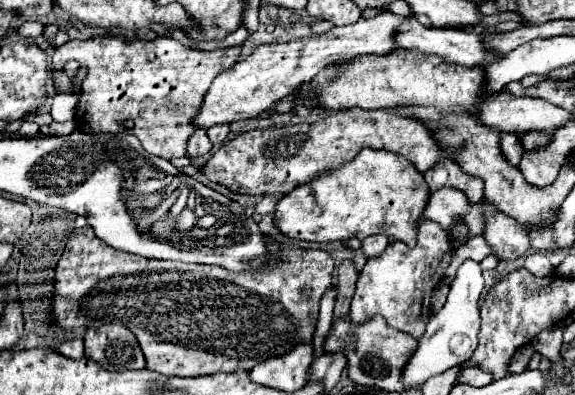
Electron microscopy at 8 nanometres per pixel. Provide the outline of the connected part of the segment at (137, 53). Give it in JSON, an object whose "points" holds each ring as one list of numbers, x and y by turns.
{"points":[[105,34,57,46,51,62,55,70,63,70,67,60,77,60,89,70,75,114,81,132,117,134,127,130,123,120,133,120,135,126,131,132,139,138,143,148,149,154,171,160,187,156,187,128,191,138,195,132,191,126,193,118,197,116,211,82,239,60,241,50,243,46,239,44,203,54,187,54,187,46,173,38,127,42,123,34]]}

